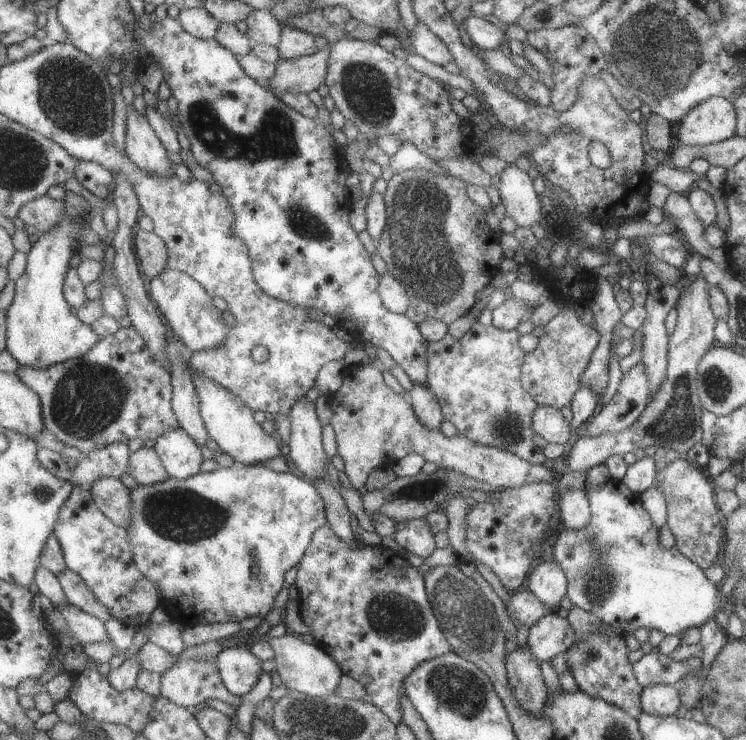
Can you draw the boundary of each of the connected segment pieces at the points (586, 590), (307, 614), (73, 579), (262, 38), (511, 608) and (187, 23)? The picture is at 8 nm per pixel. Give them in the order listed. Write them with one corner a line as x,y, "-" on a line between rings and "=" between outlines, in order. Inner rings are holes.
610,478
603,484
603,486
597,486
597,488
586,488
584,490
585,496
587,496
590,516
590,522
581,528
581,530
573,530
569,528
562,528
559,532
556,543
553,545
552,556
559,565
559,568
563,570
566,584
566,596
570,602
577,608
582,608
585,612
591,612
594,614
603,624
613,627
615,631
621,632
621,634
633,634
637,628
648,628
649,630
659,630
664,635
678,635
689,627
700,627
706,620
711,619
715,613
719,611
728,612
730,608
730,596
726,597
721,594
720,586
711,584
703,571
699,566
695,566
691,560
687,560
675,546
670,548
664,548
659,544
658,529
655,528
649,515
641,507
639,501
639,495
630,491
620,480
=
327,523
313,535
311,546
307,549
303,560
298,565
295,582
299,592
299,612
304,624
314,633
314,642
319,646
323,646
339,662
339,666
343,669
344,674
349,674
349,676
352,676
367,688
367,692
371,694
372,703
379,706
387,716
390,716
393,724
399,724
402,720
399,698
404,694
403,680
406,676
414,670
419,662
447,654
447,652
453,652
453,648
451,648
450,644
447,644
447,639
443,636
442,629
439,628
434,609
431,608
429,594
426,592
425,576
421,576
415,567
411,566
405,558
400,557
398,551
391,550
383,545
360,545
359,548
351,548
347,542
343,542
333,532
331,524
=
65,568
63,574
58,576
58,580
68,602
75,604
77,608
85,610
85,612
96,616
103,622
113,618
111,612
99,602
95,592
89,588
86,580
83,580
78,572
71,570
71,568
=
255,9
246,20
247,34
256,44
279,48
282,41
283,23
270,10
=
527,590
510,594
505,606
507,606
506,613
511,620
528,627
535,624
542,616
549,614
543,608
543,604
=
205,7
183,8
177,18
187,32
203,40
215,39
222,25

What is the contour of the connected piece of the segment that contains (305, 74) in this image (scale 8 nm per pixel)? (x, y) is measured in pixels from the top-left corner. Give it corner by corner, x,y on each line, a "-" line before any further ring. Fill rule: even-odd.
329,44
317,54
298,59
279,59
277,72
269,81
270,89
279,97
283,92
309,93
326,84
332,47

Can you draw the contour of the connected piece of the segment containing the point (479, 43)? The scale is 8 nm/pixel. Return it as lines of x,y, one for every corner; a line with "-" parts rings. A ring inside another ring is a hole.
469,15
460,23
477,50
497,50
499,44
505,41
505,31
483,18

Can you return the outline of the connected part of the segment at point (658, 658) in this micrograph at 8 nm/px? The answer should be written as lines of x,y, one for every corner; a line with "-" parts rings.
651,651
634,662
632,669
637,682
642,687
653,686
653,684
674,686
677,680
685,676
687,672
697,670
701,664
701,659
698,657
690,657
677,662
668,656

